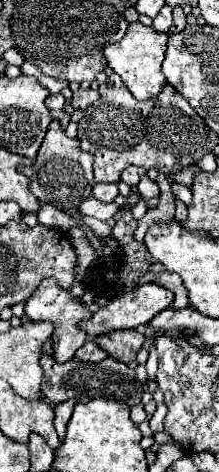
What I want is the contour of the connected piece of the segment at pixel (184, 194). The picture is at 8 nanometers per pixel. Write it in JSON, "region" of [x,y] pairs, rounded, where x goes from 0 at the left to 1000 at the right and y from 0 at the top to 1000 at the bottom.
{"region":[[[785,390],[781,400],[804,422],[826,424],[854,436],[877,430],[877,409],[849,394],[826,390]]]}

